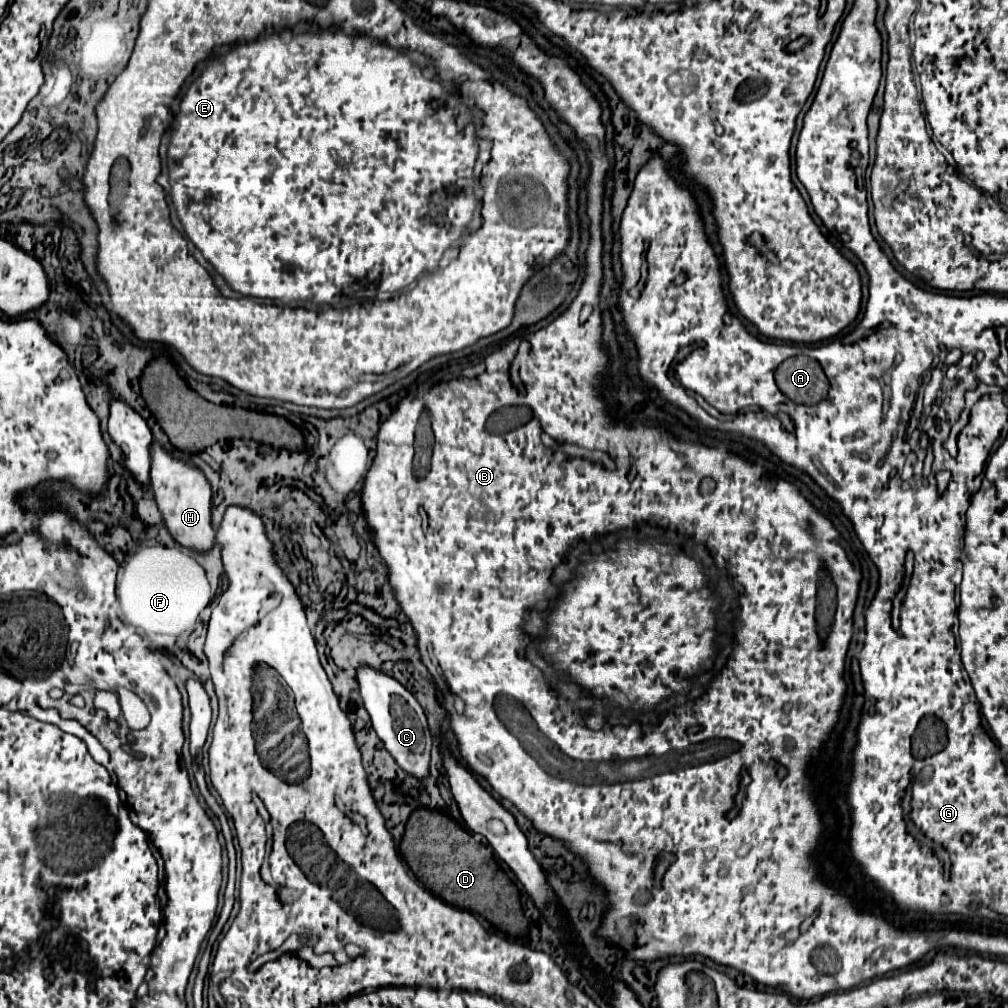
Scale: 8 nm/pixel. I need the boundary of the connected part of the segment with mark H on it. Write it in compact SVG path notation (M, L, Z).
M153 443L151 449L153 465L151 465L151 489L155 493L157 507L165 521L167 531L171 537L195 551L195 553L209 553L215 545L215 529L211 525L211 487L205 475L191 465L191 461L173 459L159 443Z

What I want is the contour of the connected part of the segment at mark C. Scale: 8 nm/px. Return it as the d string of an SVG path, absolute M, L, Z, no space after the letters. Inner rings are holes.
M361 667L357 673L359 679L359 691L365 703L367 713L371 715L373 721L373 729L379 735L379 739L383 741L385 749L393 755L393 759L397 761L397 765L411 777L423 781L429 777L429 761L431 761L431 747L433 747L433 737L431 731L427 727L427 719L425 713L421 709L421 705L417 703L417 699L393 677L375 671L371 667ZM395 703L405 703L405 707L409 709L409 715L397 715L393 713Z

